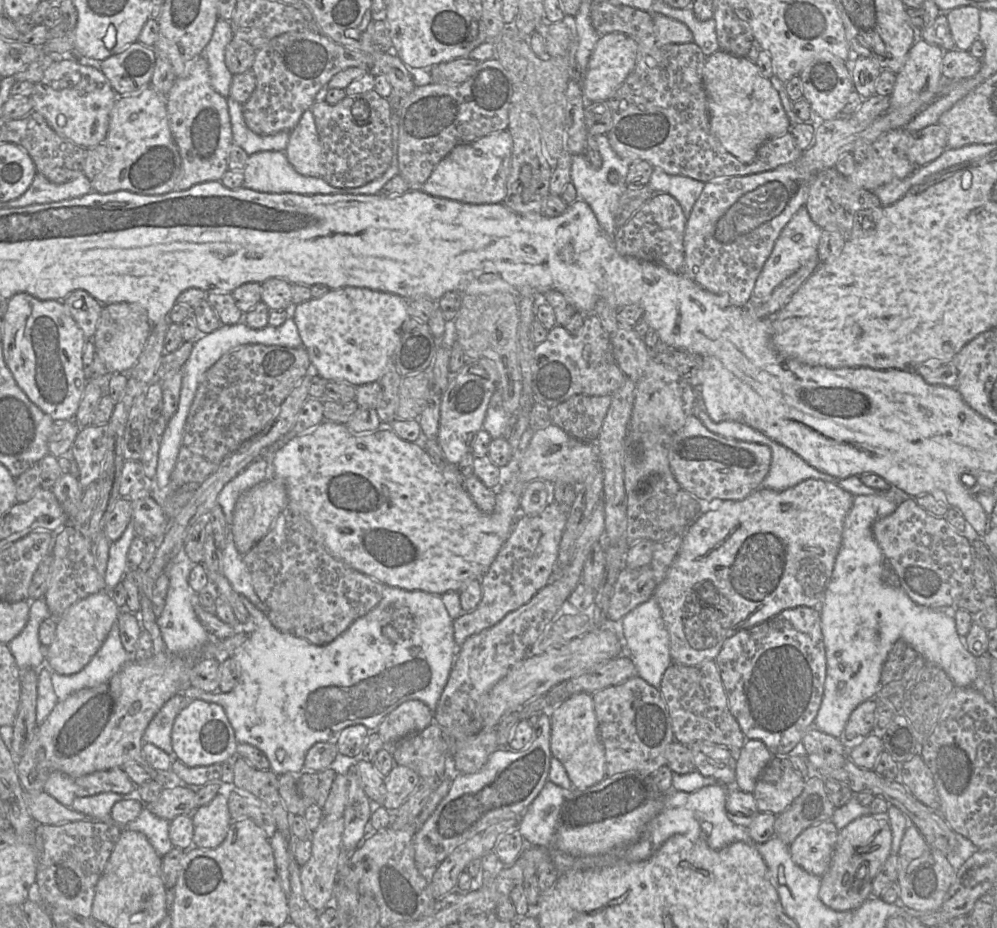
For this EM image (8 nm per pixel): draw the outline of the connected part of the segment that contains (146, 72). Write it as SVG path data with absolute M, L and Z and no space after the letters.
M136 41L122 52L101 61L100 71L109 80L116 95L134 95L150 85L157 55L154 48L144 46L139 41Z

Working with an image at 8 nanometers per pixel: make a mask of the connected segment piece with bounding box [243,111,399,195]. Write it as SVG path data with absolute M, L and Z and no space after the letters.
M399 111L391 114L391 142L392 160L389 168L379 178L356 188L336 188L329 185L323 178L303 176L295 171L291 166L283 151L260 151L248 156L246 165L243 169L243 187L265 193L296 193L302 195L315 194L352 194L352 195L372 195L378 194L383 186L394 176L399 174L398 167L398 124Z

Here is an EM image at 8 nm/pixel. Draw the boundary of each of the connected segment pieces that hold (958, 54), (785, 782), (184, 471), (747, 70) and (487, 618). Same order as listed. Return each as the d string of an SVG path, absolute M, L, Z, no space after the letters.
M952 49L944 51L941 73L944 81L959 81L974 76L981 68L981 60L969 51Z
M773 755L753 791L760 812L778 815L802 793L806 778L794 769L788 756Z
M245 344L223 355L204 375L190 407L180 451L170 476L171 487L201 484L218 470L222 461L257 433L278 413L281 404L300 380L310 374L311 362L304 346L290 348L277 345Z
M718 50L706 58L702 80L710 118L710 131L721 146L740 162L751 162L764 142L786 134L792 127L781 104L778 91L769 79L761 76L757 65L748 58Z
M552 501L539 515L522 515L517 519L489 570L480 579L482 597L477 608L453 620L454 640L458 646L526 604L552 580L567 518L568 514Z

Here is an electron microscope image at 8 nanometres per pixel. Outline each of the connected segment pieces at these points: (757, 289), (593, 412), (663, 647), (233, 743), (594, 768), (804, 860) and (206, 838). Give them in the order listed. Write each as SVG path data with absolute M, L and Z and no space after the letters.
M801 207L790 219L775 241L768 259L765 261L753 287L749 304L758 305L767 300L772 292L789 276L795 273L812 256L817 255L817 248L822 229L816 225L805 207Z
M574 395L549 409L550 423L583 442L596 443L611 396Z
M652 596L638 605L621 619L621 628L626 650L628 651L640 676L651 686L659 689L665 670L671 665L669 635L662 619L657 600Z
M189 700L174 720L171 744L178 760L188 767L209 766L236 757L237 741L222 706L204 700Z
M579 692L570 695L558 706L550 709L552 756L564 766L574 789L585 790L603 780L605 751L600 740L598 721L591 694Z
M832 820L810 826L789 845L791 858L808 873L822 877L829 868L837 837Z
M226 790L218 793L209 803L197 807L191 814L193 846L213 849L225 839L232 822L228 810Z

